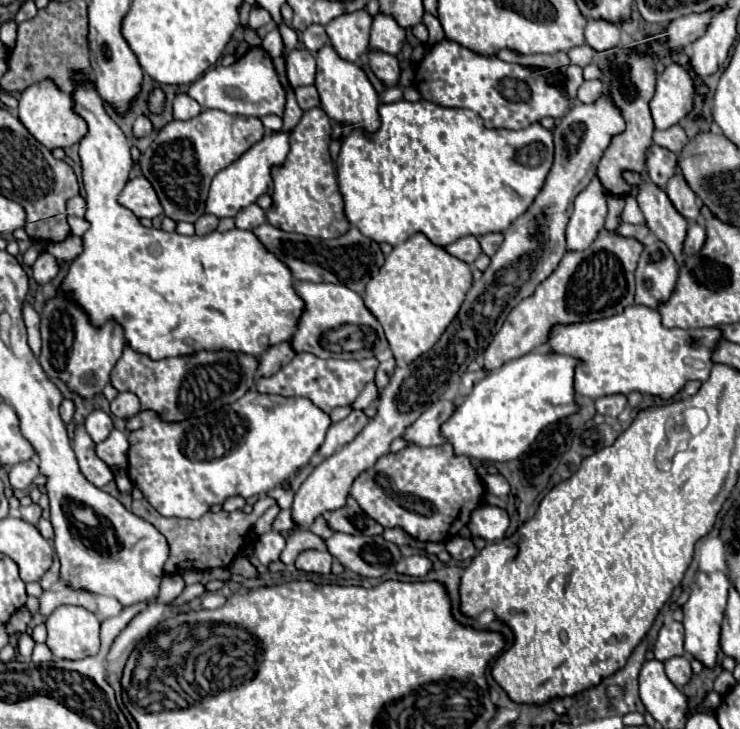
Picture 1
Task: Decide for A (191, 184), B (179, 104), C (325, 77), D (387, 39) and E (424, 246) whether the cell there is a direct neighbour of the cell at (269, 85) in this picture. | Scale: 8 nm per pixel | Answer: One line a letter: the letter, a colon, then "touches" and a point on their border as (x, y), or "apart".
A: touches (232, 113)
B: touches (195, 100)
C: apart
D: apart
E: apart

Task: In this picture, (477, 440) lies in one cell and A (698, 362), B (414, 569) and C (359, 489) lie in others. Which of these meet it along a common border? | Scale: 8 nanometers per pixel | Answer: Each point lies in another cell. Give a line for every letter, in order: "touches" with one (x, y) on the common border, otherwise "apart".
A: touches (573, 370)
B: apart
C: touches (452, 451)

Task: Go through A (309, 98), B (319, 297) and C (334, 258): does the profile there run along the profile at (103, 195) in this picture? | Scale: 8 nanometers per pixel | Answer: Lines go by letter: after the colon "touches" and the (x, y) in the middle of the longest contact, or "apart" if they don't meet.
A: apart
B: touches (302, 313)
C: touches (275, 253)

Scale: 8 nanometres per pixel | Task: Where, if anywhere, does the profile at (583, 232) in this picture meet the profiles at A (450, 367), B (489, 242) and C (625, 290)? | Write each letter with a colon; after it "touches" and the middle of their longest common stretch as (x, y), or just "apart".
A: touches (571, 210)
B: apart
C: touches (590, 245)

